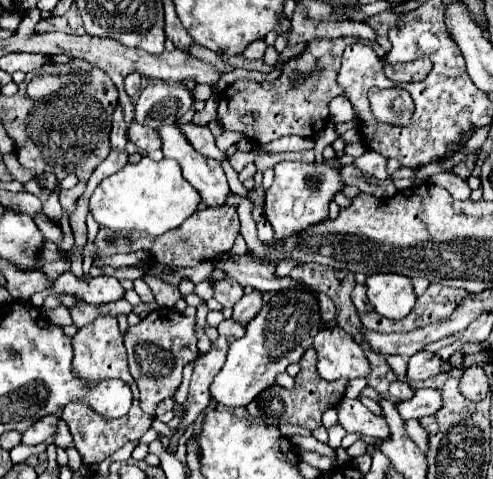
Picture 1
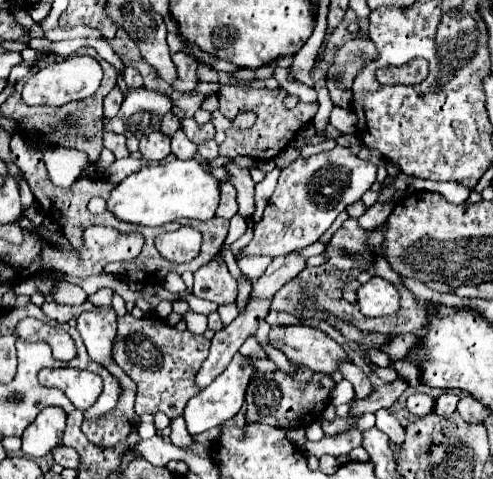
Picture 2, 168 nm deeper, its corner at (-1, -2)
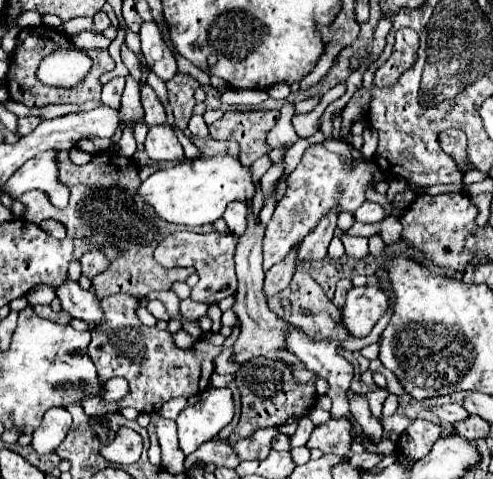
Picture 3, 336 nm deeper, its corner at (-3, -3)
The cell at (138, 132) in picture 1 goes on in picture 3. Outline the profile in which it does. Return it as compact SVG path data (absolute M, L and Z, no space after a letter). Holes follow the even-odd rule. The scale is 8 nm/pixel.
M153 125L145 139L145 151L153 161L183 161L183 147L169 125Z

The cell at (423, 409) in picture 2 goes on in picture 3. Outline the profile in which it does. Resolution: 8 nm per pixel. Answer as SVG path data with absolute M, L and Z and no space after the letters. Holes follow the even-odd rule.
M447 403L441 407L433 407L431 411L445 423L457 423L457 421L465 421L469 417L469 411L461 403Z

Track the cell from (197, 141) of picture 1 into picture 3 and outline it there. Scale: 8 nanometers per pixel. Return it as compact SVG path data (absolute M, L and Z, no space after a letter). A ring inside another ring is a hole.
M143 83L143 87L141 87L141 103L145 109L145 125L147 127L163 125L167 121L167 115L165 115L165 109L163 109L159 97L155 95L153 87L147 83Z

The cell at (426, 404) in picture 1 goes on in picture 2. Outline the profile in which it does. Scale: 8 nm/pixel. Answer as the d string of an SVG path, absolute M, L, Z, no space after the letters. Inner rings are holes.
M443 394L443 396L439 396L439 398L435 400L433 414L449 416L451 412L455 412L455 408L457 408L457 400L459 400L457 394Z

